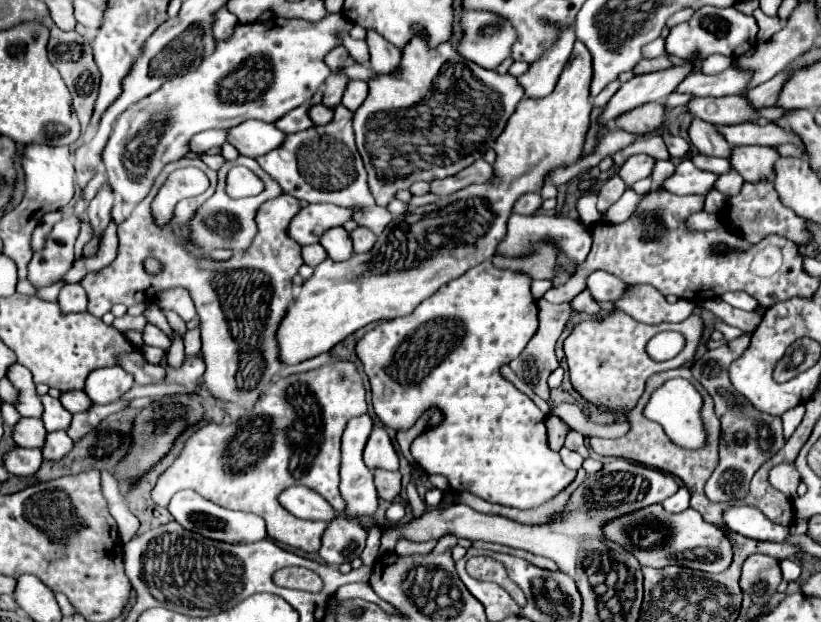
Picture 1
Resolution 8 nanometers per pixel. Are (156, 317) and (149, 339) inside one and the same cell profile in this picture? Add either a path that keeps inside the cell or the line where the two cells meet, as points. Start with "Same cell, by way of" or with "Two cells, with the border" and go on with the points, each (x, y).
Two cells, with the border (147, 323), (157, 326), (160, 330), (162, 330), (162, 332), (164, 332), (164, 334), (167, 334), (169, 336), (169, 339), (171, 341)

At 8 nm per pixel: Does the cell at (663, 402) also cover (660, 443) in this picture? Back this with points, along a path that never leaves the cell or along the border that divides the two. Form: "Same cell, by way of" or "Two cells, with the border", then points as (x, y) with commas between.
Two cells, with the border (645, 408), (645, 417), (657, 422), (676, 446), (686, 450), (701, 450), (707, 446), (709, 438), (702, 416), (704, 405), (702, 396)

